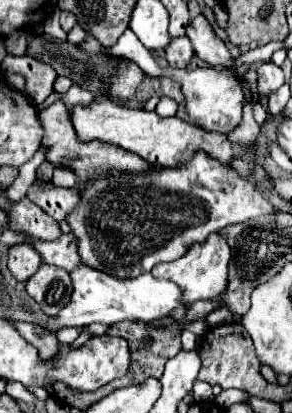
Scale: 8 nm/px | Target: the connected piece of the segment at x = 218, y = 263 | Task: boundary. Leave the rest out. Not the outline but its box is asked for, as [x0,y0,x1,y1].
[151,233,231,303]

